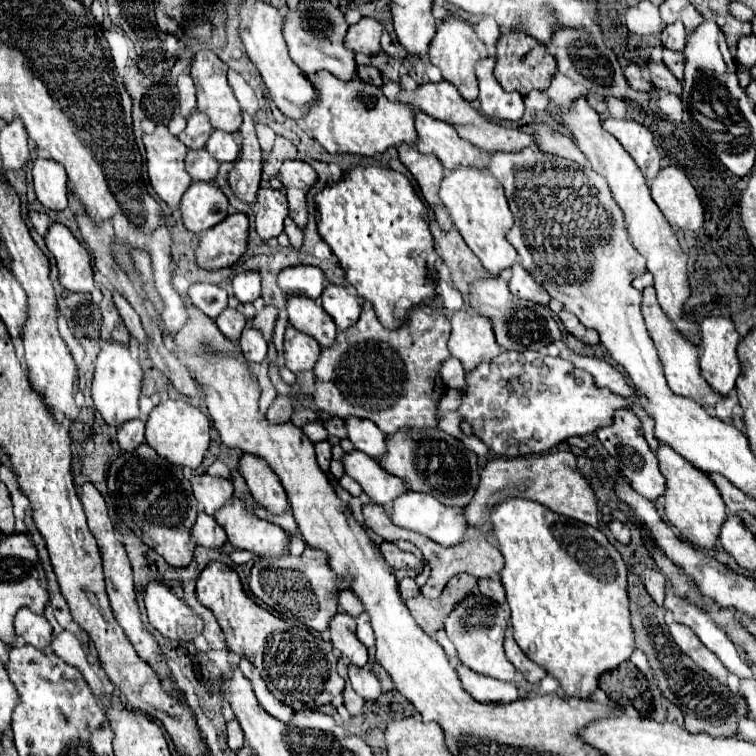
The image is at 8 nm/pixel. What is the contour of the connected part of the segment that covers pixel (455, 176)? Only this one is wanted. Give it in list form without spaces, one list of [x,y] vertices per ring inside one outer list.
[[[456,167],[446,171],[440,185],[440,199],[450,213],[454,227],[460,231],[474,255],[482,261],[484,269],[488,269],[492,275],[498,275],[516,261],[516,249],[506,239],[506,233],[514,225],[514,217],[508,209],[504,187],[486,167]]]

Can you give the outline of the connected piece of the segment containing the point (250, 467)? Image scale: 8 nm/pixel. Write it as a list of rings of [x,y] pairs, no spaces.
[[[252,455],[240,457],[240,473],[248,483],[252,497],[270,513],[284,515],[288,511],[288,497],[280,479],[268,469],[266,461]]]

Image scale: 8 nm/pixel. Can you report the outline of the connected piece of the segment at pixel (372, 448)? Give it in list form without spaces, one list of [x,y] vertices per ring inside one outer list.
[[[348,417],[346,421],[348,437],[354,443],[354,449],[366,453],[372,459],[380,459],[386,449],[386,435],[368,419]]]

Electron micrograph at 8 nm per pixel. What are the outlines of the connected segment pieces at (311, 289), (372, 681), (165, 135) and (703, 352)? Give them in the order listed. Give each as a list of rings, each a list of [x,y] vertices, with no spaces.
[[[296,265],[288,267],[278,275],[278,285],[288,295],[306,295],[318,299],[328,285],[324,271],[314,265]]]
[[[348,667],[348,675],[352,681],[352,689],[362,697],[362,699],[378,699],[382,695],[380,681],[374,677],[374,673],[368,667]]]
[[[158,125],[154,133],[144,135],[144,147],[150,185],[168,207],[178,209],[182,193],[192,185],[192,179],[184,169],[188,149],[164,125]]]
[[[706,317],[700,325],[700,369],[708,385],[728,395],[740,375],[736,345],[740,335],[730,317]]]

